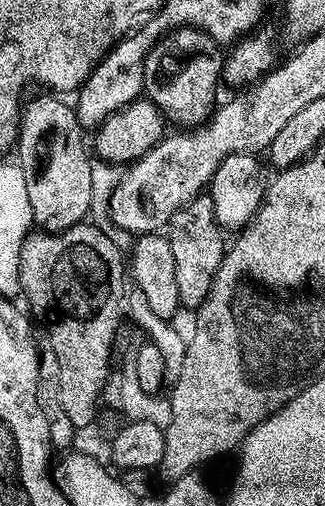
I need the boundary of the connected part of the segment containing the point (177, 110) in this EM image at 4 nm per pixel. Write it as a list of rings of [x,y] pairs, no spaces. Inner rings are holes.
[[[179,26],[177,30],[169,30],[153,44],[144,61],[144,94],[169,123],[177,122],[180,128],[203,126],[218,105],[216,85],[222,82],[225,57],[221,43],[212,39],[205,30],[199,30],[196,26]]]

